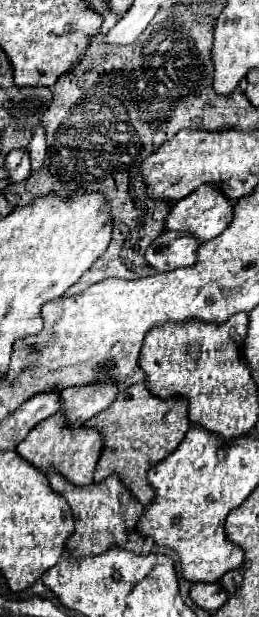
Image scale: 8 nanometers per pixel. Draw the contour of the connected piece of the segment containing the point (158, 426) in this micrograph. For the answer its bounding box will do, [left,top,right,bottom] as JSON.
[84,382,190,506]

